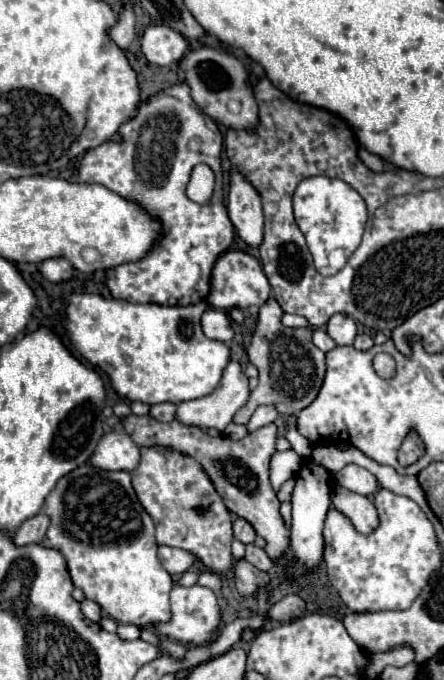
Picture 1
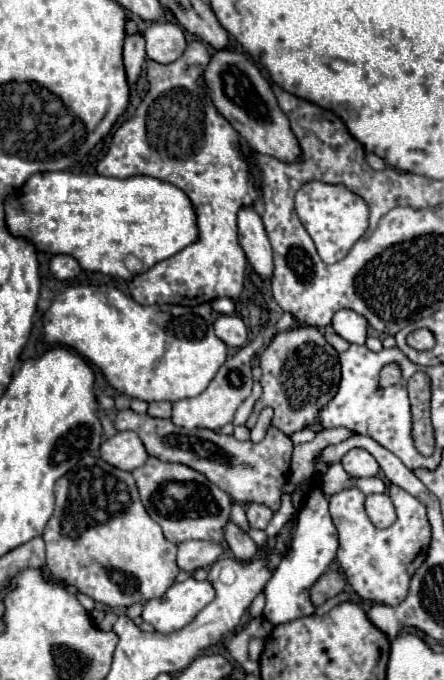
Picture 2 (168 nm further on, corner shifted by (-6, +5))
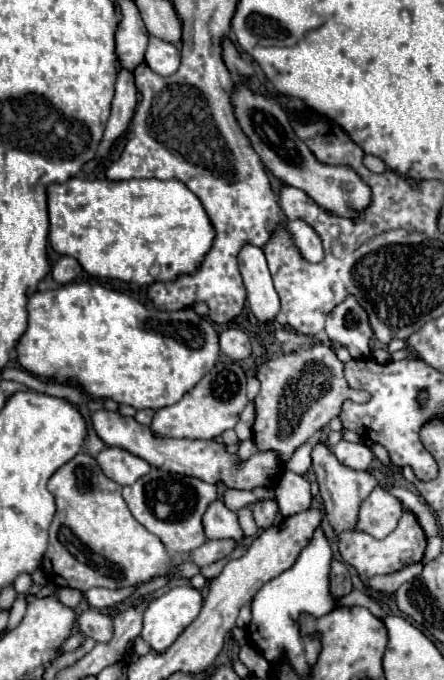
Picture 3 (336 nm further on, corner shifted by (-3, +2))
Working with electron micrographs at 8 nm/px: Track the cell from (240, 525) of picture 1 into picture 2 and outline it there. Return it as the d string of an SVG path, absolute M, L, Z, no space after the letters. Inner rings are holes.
M251 504L247 508L247 520L249 520L249 526L251 528L259 528L259 530L265 530L269 520L273 516L273 510L265 504Z

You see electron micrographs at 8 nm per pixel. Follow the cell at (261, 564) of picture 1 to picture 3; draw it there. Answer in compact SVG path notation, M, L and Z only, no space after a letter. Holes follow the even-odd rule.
M242 507L236 515L238 515L238 523L240 523L244 535L246 535L248 539L254 539L254 537L258 535L258 527L256 527L256 523L254 523L254 519L252 519L252 511L250 511L248 507Z

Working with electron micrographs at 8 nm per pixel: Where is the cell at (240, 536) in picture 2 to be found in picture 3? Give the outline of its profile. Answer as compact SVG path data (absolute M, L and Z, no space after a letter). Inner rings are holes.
M214 501L204 515L204 531L208 539L234 539L240 543L244 539L242 529L238 527L236 513L230 511L222 501Z

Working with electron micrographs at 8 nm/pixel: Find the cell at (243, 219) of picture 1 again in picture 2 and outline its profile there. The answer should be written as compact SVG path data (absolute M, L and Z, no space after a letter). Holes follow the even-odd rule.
M243 208L239 212L239 244L261 280L273 278L273 254L271 244L265 234L261 216L253 208Z

